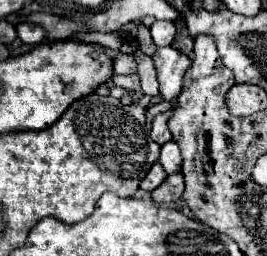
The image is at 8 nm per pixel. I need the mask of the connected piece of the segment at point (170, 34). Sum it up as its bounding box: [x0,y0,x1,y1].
[150,21,176,47]

